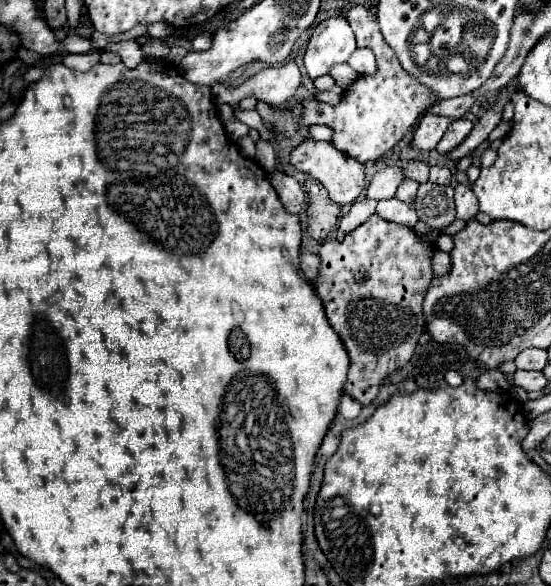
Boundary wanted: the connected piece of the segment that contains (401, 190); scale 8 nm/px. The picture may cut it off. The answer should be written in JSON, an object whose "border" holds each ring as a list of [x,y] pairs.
{"border":[[[403,179],[403,181],[401,181],[401,185],[397,187],[395,197],[397,197],[399,201],[407,201],[407,203],[411,203],[411,201],[415,201],[417,187],[419,187],[419,185],[417,185],[415,181],[411,181],[411,179]]]}

